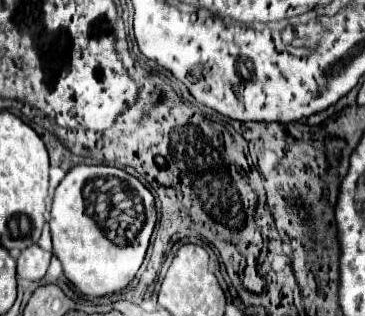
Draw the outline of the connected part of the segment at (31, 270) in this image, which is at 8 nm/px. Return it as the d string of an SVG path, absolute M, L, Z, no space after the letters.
M31 245L23 249L17 259L17 275L29 281L39 281L49 267L49 259L51 251L45 251L39 245Z

